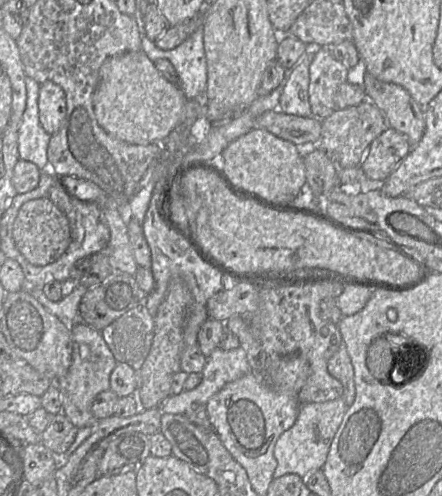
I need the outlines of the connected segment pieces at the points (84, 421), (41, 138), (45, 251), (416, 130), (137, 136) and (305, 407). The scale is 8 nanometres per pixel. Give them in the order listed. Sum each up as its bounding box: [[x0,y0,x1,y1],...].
[[55,321,117,428],[18,76,50,172],[12,197,71,266],[364,71,426,146],[92,50,189,145],[273,398,348,480]]

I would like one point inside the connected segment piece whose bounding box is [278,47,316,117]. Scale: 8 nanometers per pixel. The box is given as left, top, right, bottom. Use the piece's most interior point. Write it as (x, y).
(294, 100)

